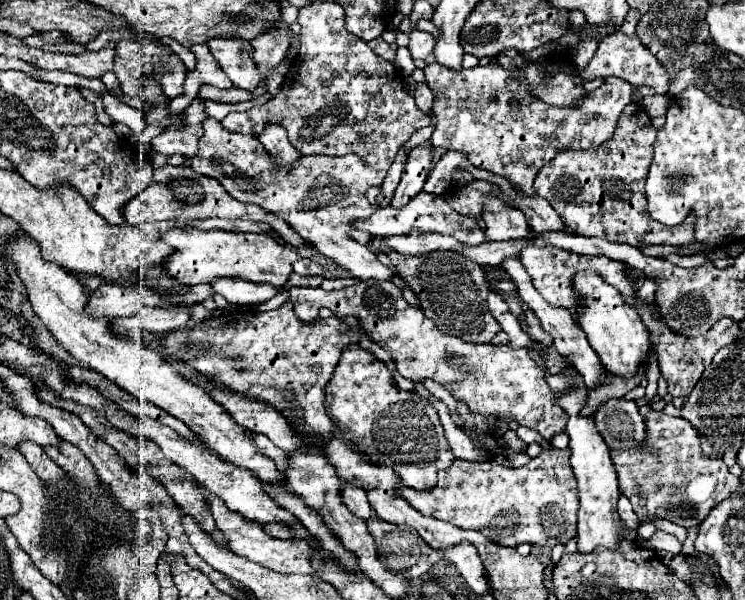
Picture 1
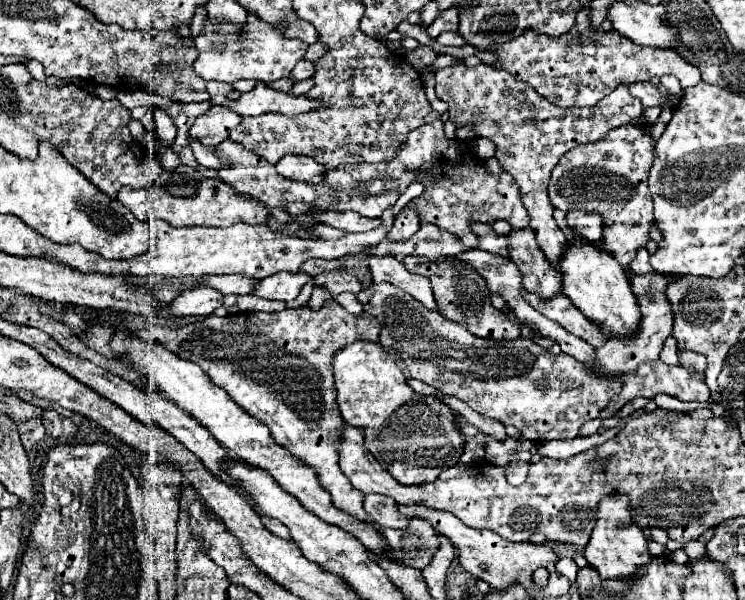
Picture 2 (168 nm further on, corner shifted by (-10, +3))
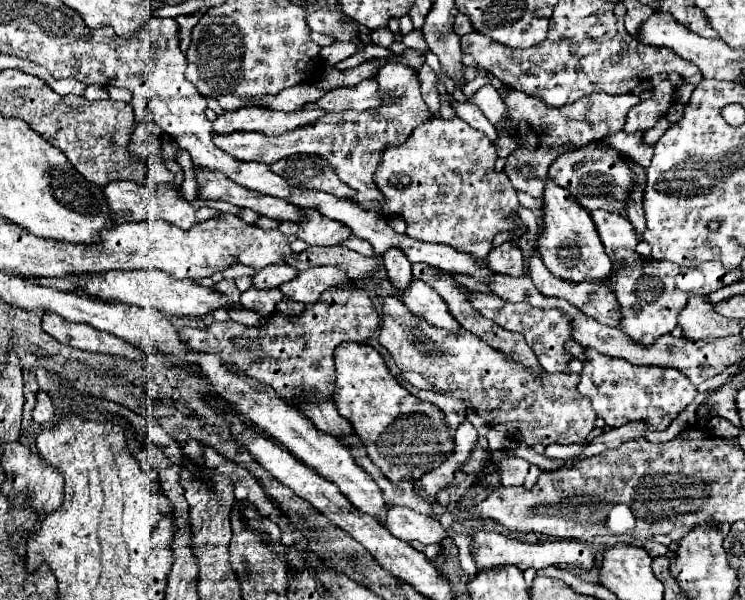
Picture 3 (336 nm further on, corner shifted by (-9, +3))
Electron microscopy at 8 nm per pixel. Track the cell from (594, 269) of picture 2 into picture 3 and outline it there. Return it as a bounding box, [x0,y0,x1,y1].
[538,181,612,285]

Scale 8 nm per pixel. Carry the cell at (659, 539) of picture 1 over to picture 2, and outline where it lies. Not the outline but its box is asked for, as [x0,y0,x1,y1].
[685,541,707,559]

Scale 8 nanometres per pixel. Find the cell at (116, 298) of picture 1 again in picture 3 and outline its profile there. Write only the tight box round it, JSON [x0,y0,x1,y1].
[252,265,298,289]

